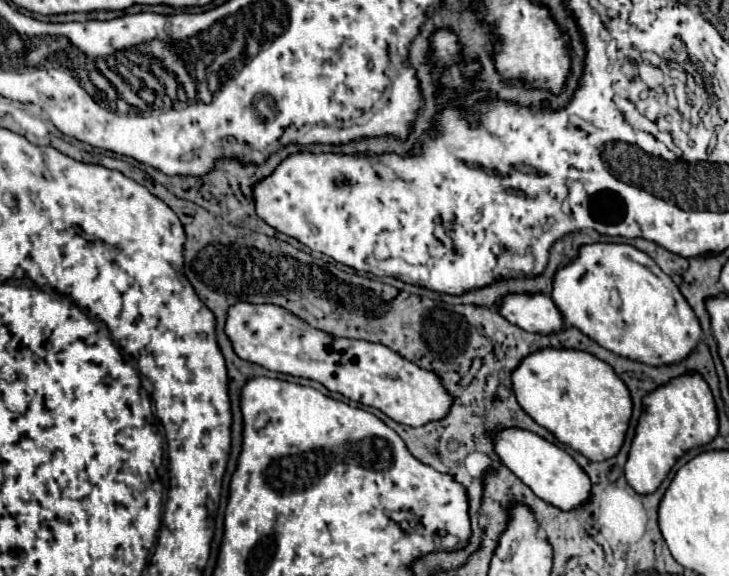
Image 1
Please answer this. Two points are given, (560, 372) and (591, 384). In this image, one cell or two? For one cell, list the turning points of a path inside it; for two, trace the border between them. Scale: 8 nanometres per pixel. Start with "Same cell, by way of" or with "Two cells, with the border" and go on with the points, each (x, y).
Same cell, by way of (576, 377)

